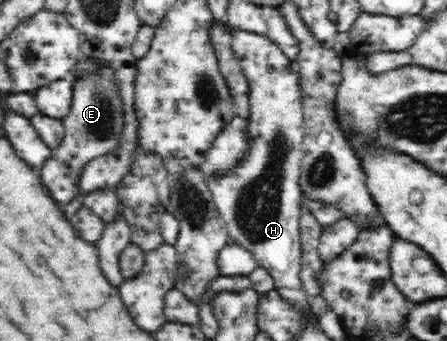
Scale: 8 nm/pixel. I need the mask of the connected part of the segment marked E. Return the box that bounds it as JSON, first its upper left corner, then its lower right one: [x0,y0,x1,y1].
[40,67,122,204]

